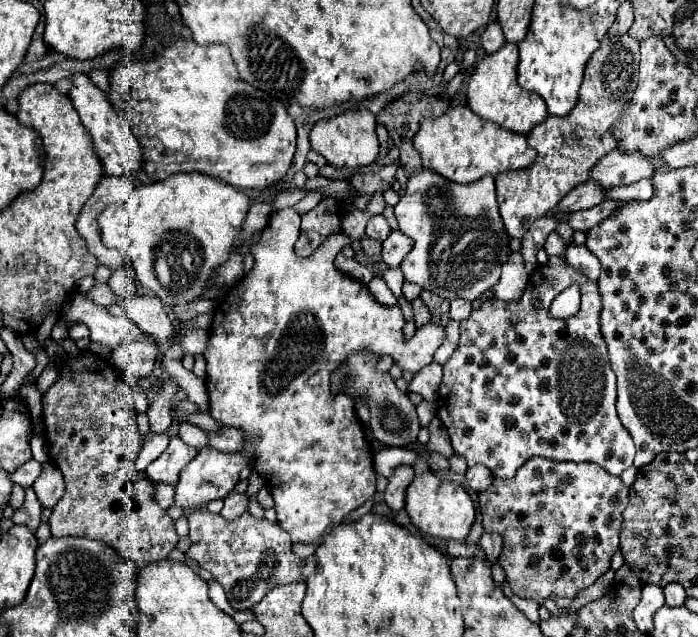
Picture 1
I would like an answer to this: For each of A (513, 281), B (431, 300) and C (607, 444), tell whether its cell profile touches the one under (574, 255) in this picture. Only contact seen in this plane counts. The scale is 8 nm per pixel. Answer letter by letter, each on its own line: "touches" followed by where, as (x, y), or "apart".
A: apart
B: apart
C: touches (577, 271)

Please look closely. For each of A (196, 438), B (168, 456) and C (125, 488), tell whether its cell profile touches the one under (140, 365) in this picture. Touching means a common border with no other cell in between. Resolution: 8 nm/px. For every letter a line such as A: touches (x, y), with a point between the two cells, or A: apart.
A: apart
B: apart
C: touches (115, 367)

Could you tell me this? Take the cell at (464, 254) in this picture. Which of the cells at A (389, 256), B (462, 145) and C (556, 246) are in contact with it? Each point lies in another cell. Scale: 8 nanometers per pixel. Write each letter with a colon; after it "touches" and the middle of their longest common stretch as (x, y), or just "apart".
A: touches (411, 247)
B: touches (454, 180)
C: apart

